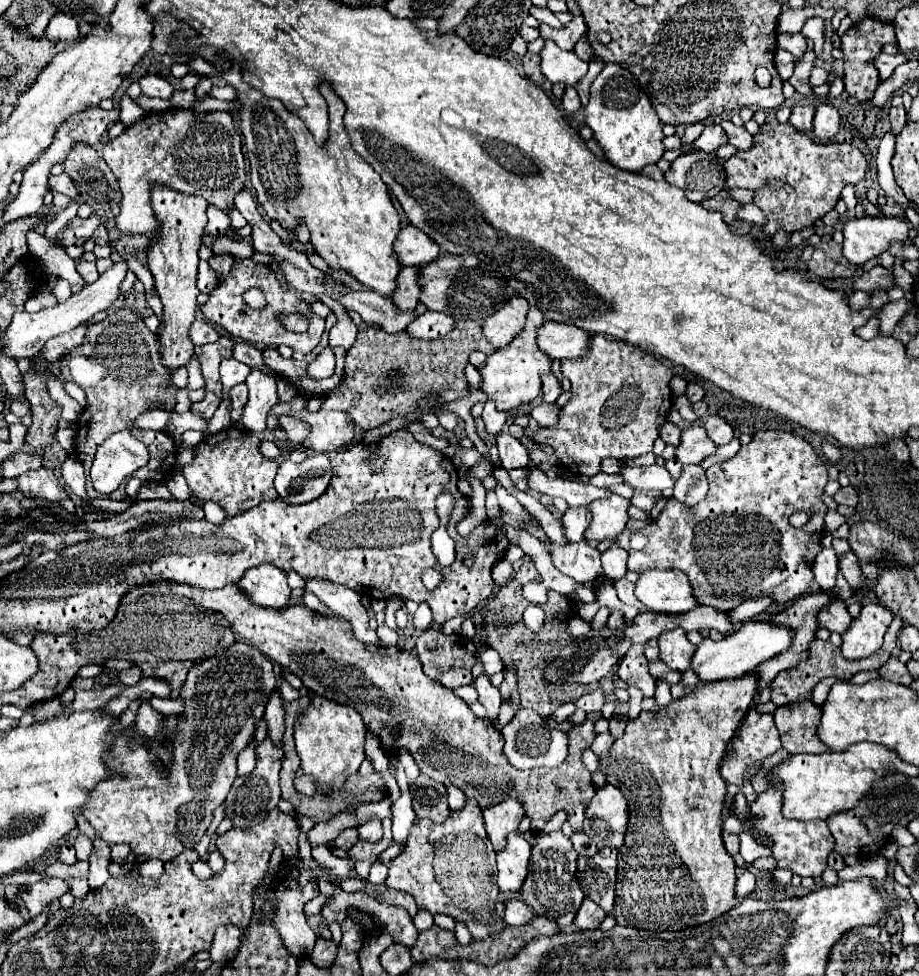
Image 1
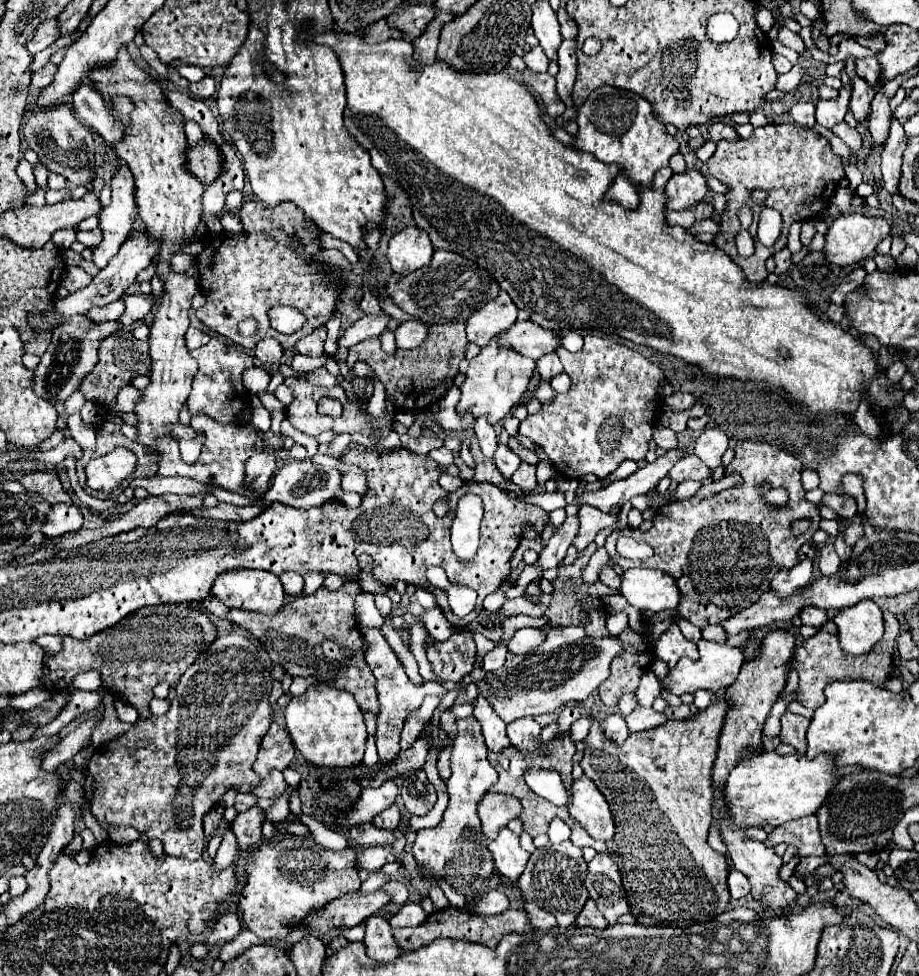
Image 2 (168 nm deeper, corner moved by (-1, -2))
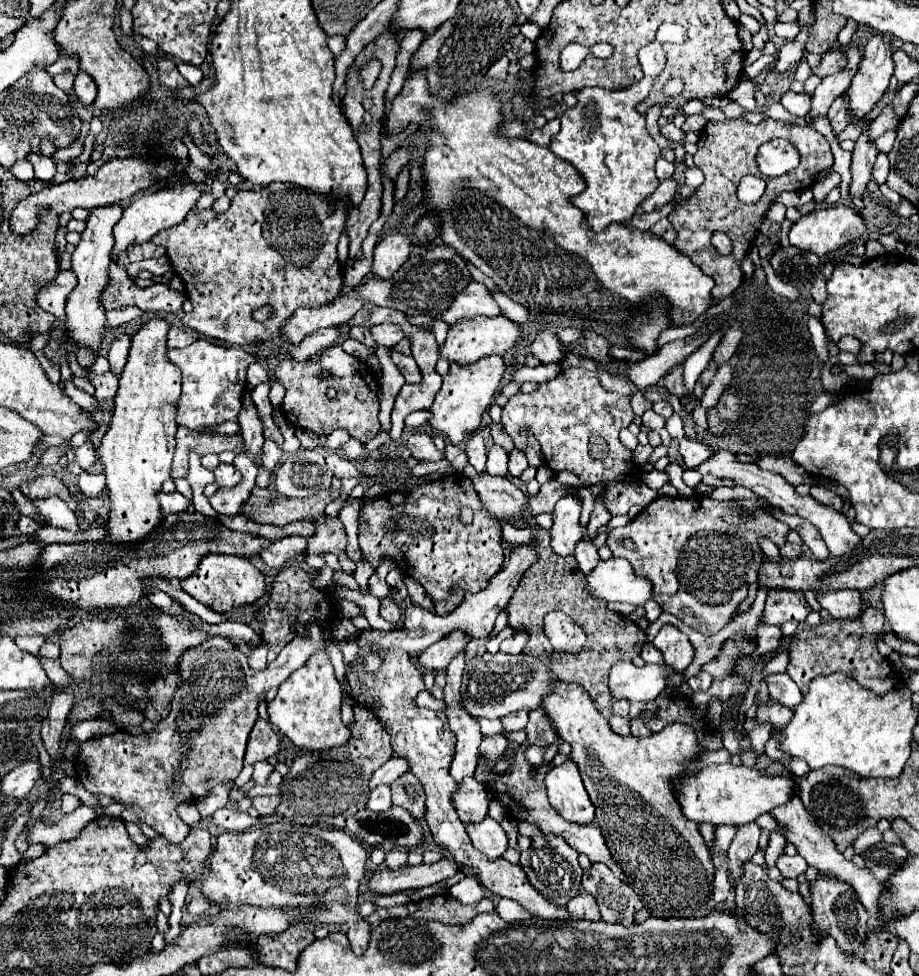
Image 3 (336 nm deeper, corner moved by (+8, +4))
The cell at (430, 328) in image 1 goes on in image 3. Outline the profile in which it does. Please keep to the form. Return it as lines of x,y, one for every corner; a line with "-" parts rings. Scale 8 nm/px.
382,323
382,325
374,325
372,327
372,335
374,335
374,341
378,345
384,345
384,347
394,347
398,341
404,339
404,331
400,329
400,325
396,323

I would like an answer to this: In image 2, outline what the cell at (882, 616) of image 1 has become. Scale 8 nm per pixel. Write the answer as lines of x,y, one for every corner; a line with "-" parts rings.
871,599
839,609
833,621
839,627
841,647
851,655
865,655
883,635
883,613

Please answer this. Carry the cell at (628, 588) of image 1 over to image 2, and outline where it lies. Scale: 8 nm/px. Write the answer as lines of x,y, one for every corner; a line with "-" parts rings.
603,565
599,571
599,581
609,585
609,587
617,587
619,589
619,575
611,569
611,565

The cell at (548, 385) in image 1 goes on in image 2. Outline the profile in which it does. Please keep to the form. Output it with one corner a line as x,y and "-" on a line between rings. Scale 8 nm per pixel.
557,353
543,355
541,359
537,359
537,371
539,371
541,379
545,379
545,381
549,381
555,375
559,375
563,371
563,365
561,365

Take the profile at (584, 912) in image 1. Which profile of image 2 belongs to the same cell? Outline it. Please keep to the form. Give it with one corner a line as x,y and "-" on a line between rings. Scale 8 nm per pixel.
587,899
587,903
585,903
585,907
583,907
583,911
577,915
577,925
581,925
581,927
595,927
595,929
603,929
603,927
607,927
609,923
605,921
605,917
599,913
599,909
597,909
597,905
595,905
595,901
593,899

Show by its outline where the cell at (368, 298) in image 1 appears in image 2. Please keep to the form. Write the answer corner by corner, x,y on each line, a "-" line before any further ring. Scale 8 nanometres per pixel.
385,330
381,335
381,346
383,351
387,353
387,355
395,355
395,349
397,349
395,345
395,334
392,330

